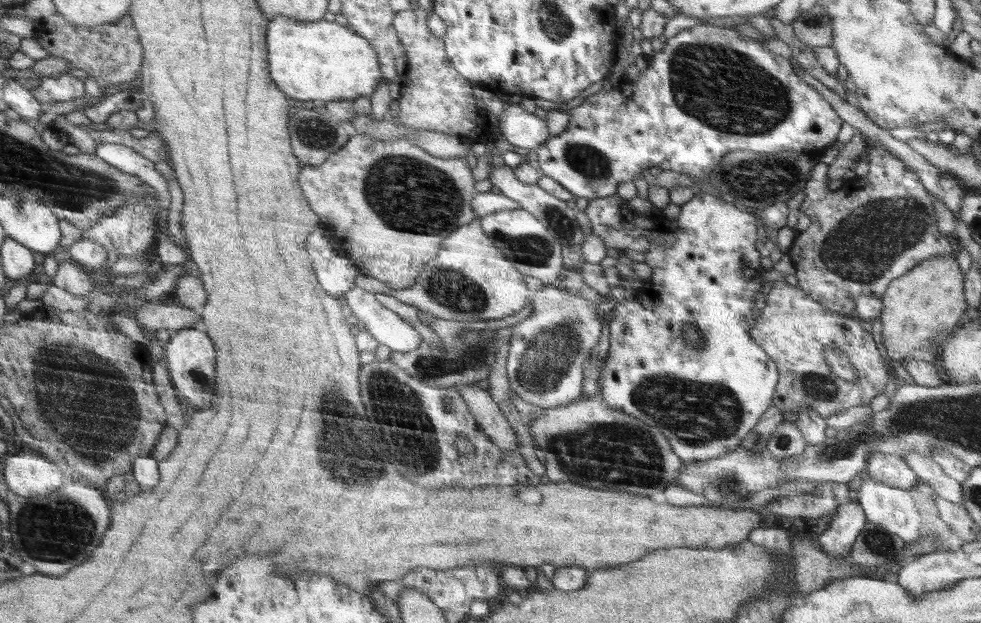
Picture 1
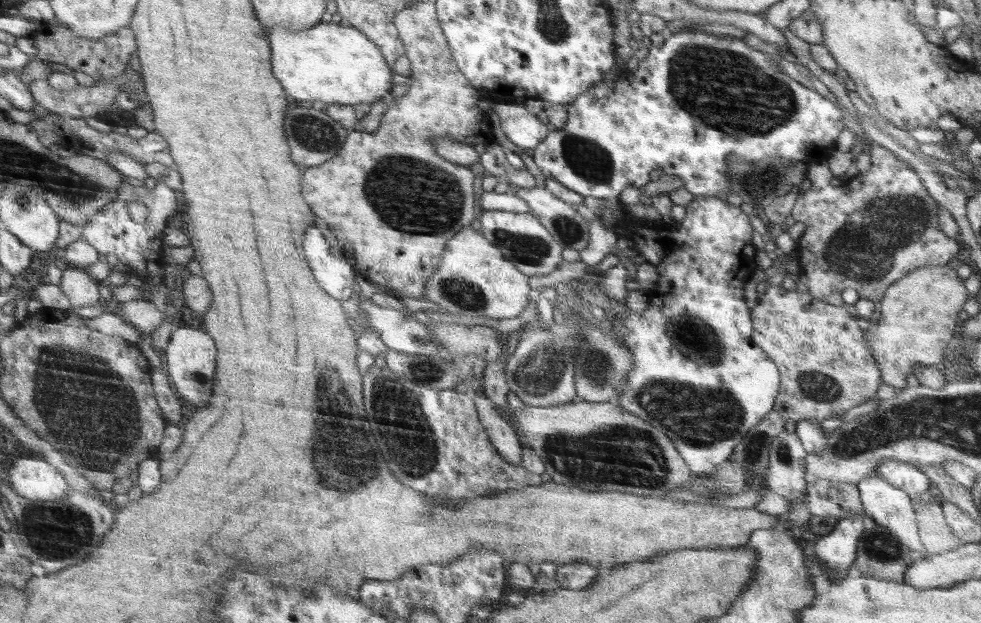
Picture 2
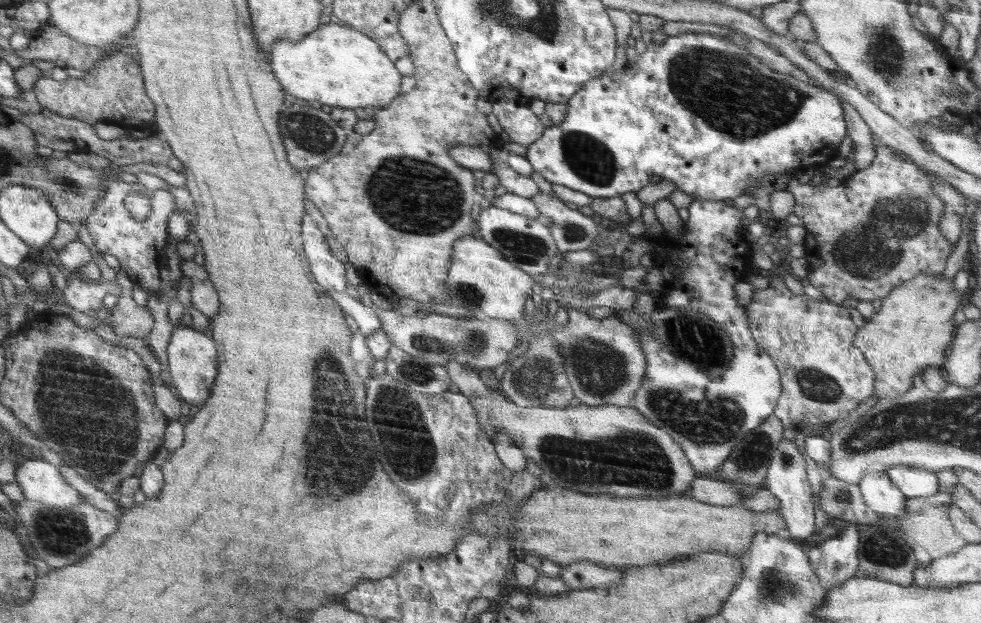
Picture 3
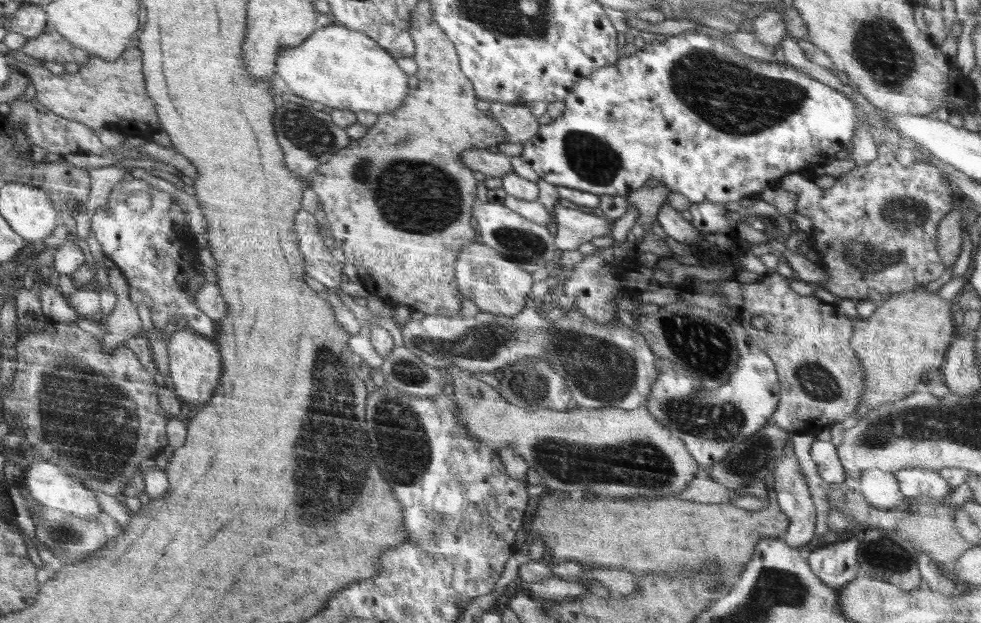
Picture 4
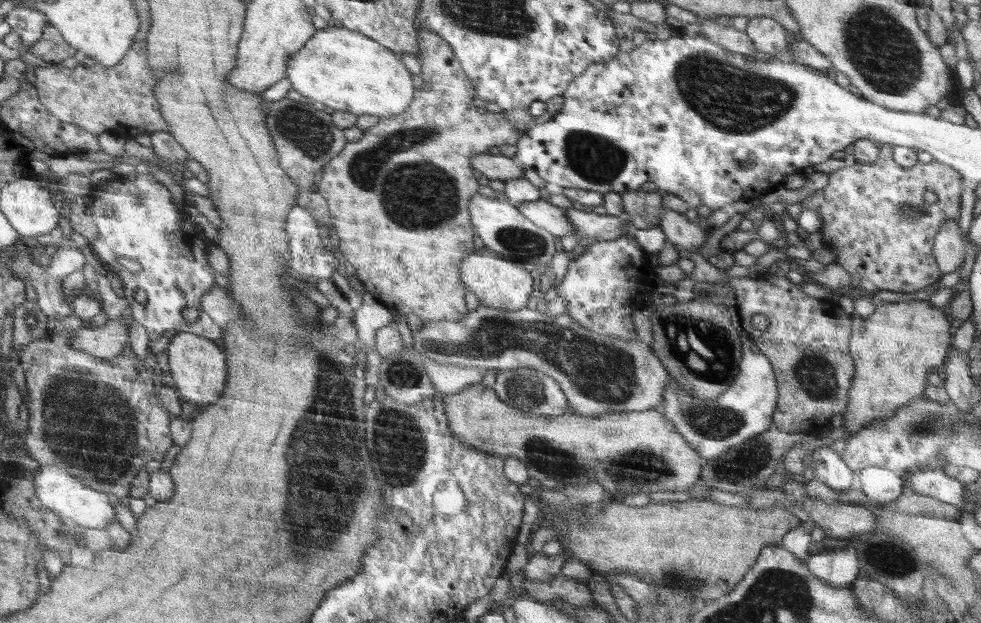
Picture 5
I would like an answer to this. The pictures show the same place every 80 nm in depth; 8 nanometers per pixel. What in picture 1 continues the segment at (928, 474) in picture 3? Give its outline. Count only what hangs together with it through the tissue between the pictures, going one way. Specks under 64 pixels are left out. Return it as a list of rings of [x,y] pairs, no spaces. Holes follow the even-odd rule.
[[[872,454],[866,463],[868,478],[913,492],[920,482],[918,475],[896,454]]]

